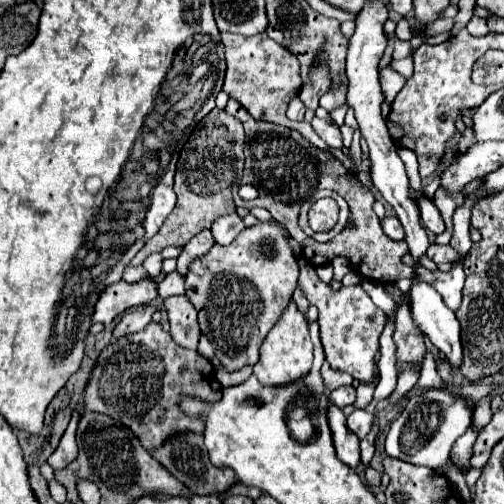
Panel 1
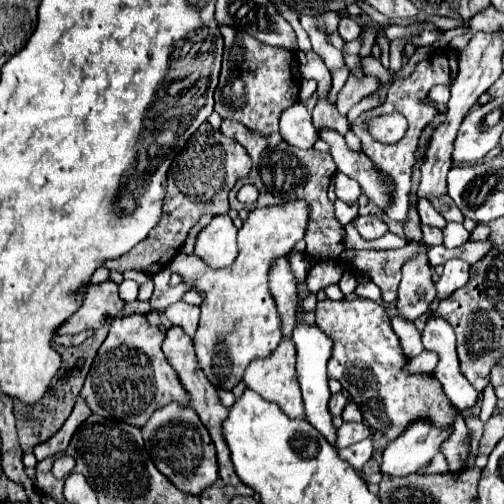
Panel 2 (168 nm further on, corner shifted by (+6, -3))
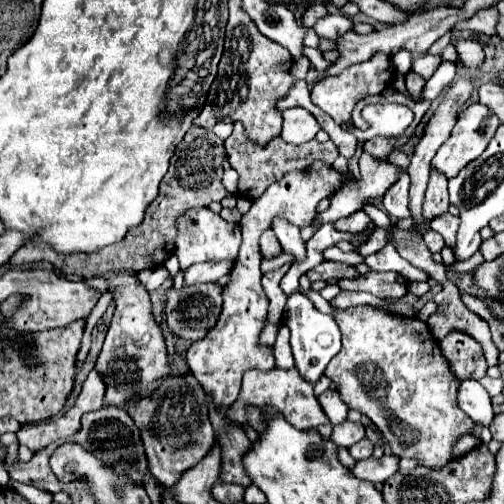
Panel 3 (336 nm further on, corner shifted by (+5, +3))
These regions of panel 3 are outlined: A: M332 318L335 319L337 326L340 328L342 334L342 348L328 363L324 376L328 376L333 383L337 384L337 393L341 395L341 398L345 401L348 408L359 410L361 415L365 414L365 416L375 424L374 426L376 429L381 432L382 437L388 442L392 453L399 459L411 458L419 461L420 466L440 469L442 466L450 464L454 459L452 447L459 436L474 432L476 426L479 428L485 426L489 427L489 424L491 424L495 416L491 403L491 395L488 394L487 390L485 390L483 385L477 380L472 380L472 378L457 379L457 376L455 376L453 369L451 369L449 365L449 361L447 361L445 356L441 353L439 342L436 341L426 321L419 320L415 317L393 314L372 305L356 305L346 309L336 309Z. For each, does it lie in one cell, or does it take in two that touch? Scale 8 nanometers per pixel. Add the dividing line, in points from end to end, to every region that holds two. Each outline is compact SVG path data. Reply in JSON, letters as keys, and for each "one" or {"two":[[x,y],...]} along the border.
{"A":{"two":[[460,380],[457,386],[456,400],[458,406],[475,426]]}}

